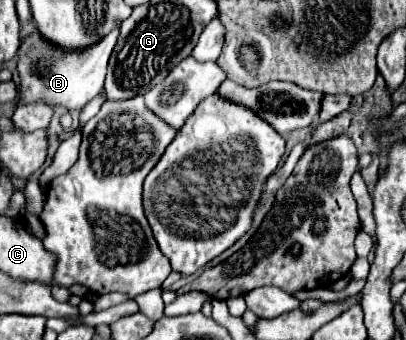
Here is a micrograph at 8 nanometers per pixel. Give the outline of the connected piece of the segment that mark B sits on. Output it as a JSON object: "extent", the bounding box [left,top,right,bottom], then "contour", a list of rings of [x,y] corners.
{"extent":[16,23,120,111],"contour":[[[120,23],[92,47],[84,47],[84,51],[68,51],[68,55],[60,55],[60,51],[52,51],[52,43],[44,43],[38,31],[34,29],[28,37],[22,39],[18,49],[18,97],[16,107],[30,103],[44,103],[50,107],[66,107],[68,111],[82,111],[84,99],[92,101],[104,85],[108,57],[116,45],[120,33]]]}

